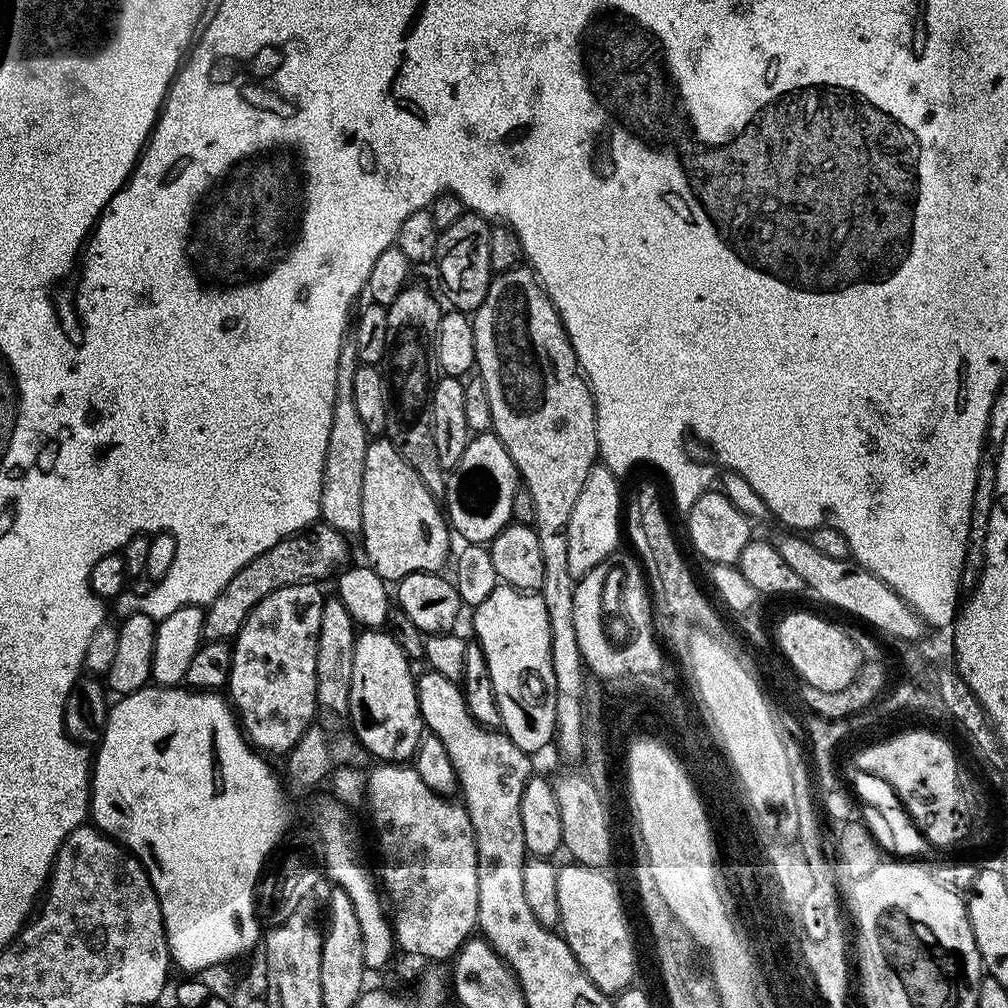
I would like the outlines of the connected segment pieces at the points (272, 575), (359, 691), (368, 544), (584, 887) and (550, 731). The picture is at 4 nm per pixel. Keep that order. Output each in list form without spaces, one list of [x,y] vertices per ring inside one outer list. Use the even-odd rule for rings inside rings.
[[[317,522],[293,536],[282,538],[282,542],[274,542],[270,550],[262,550],[226,586],[222,586],[222,594],[218,594],[206,606],[204,614],[204,640],[231,641],[240,632],[244,620],[252,613],[254,606],[262,602],[274,590],[282,590],[286,586],[295,584],[307,584],[309,582],[321,582],[329,576],[335,577],[349,563],[348,560],[349,537],[344,536],[334,526]]]
[[[364,630],[357,635],[347,719],[352,720],[351,735],[377,761],[411,761],[420,739],[426,735],[424,719],[418,710],[417,677],[414,672],[412,676],[411,667],[408,655],[387,631]]]
[[[386,438],[371,441],[366,450],[366,470],[362,470],[362,526],[360,536],[364,540],[367,563],[385,582],[398,582],[415,572],[439,573],[448,560],[448,536],[450,525],[438,503],[437,497],[418,478],[418,474],[398,454],[398,450]]]
[[[568,862],[565,868],[559,869],[558,928],[592,983],[605,994],[619,994],[635,981],[632,979],[636,976],[636,948],[628,933],[628,920],[624,917],[620,892],[606,873],[575,862]]]
[[[498,586],[490,594],[484,602],[474,609],[472,615],[472,628],[474,638],[482,646],[484,657],[486,658],[486,666],[490,670],[490,682],[494,686],[494,694],[496,695],[496,705],[500,711],[500,724],[505,736],[511,738],[514,746],[518,746],[522,751],[529,754],[537,754],[544,747],[553,743],[556,735],[556,711],[554,710],[554,702],[556,701],[556,691],[554,690],[554,666],[550,662],[550,618],[546,614],[546,602],[542,602],[542,598],[536,592],[520,592],[516,588],[507,586]]]

